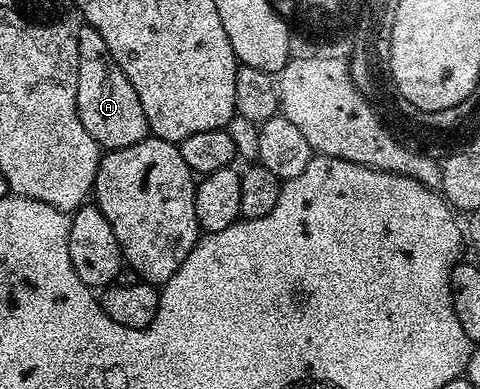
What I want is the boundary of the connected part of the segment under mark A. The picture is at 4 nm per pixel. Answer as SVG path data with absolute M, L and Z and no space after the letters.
M84 24L81 27L81 30L75 31L78 48L78 120L82 120L82 128L86 128L86 132L90 132L92 139L105 151L130 148L130 144L138 144L150 134L146 112L142 112L142 100L138 100L134 84L126 80L126 72L122 72L114 56L110 56L106 40L102 40L100 33L92 26Z

